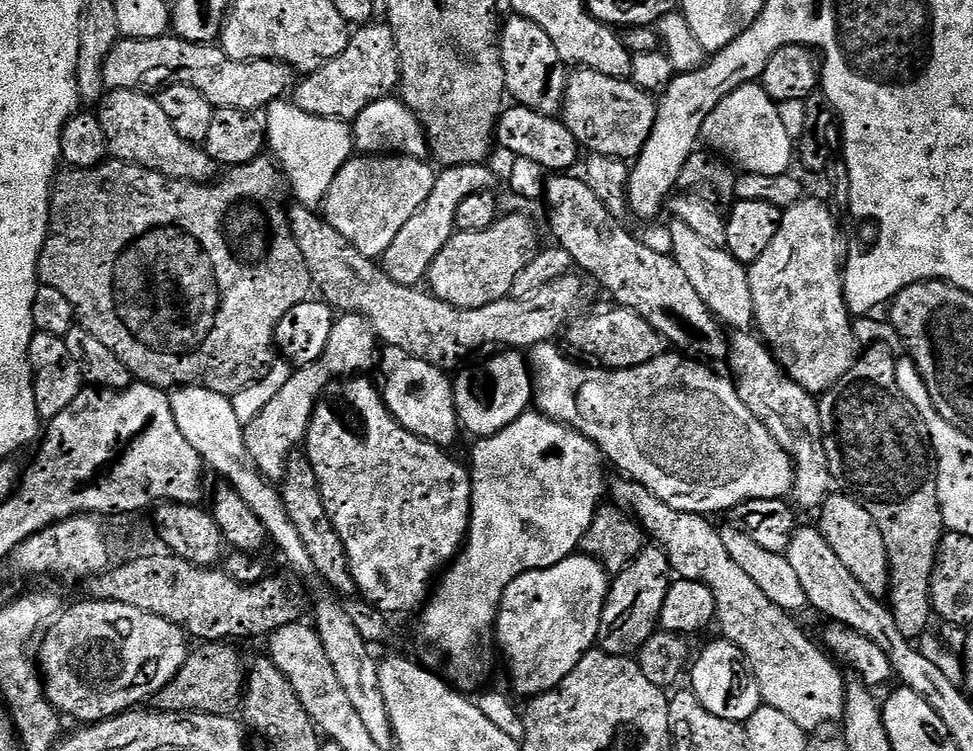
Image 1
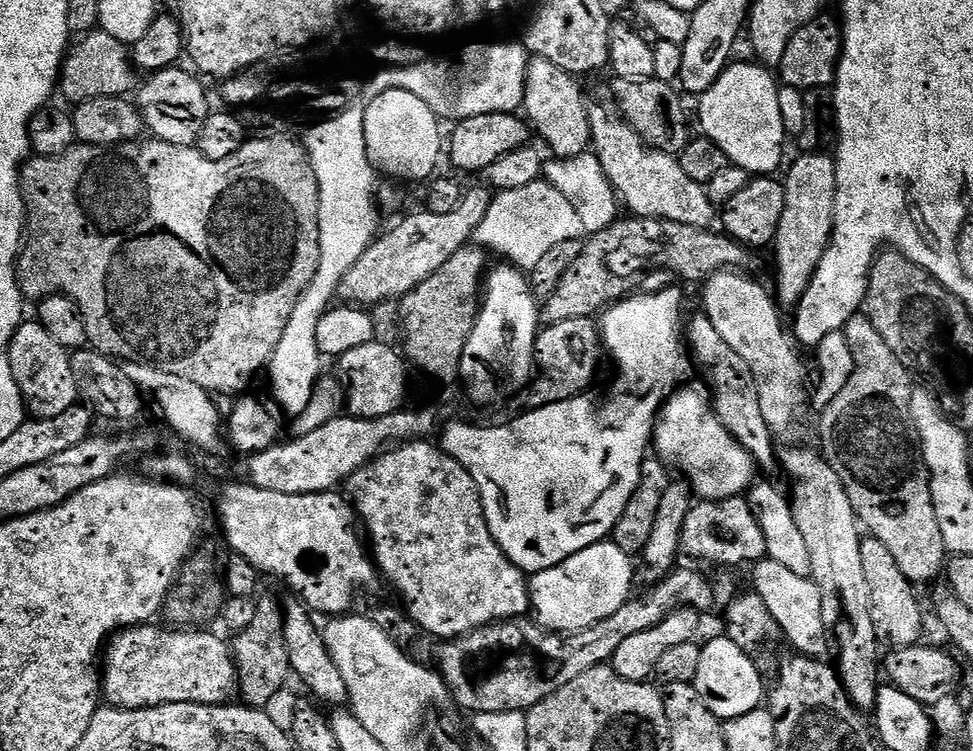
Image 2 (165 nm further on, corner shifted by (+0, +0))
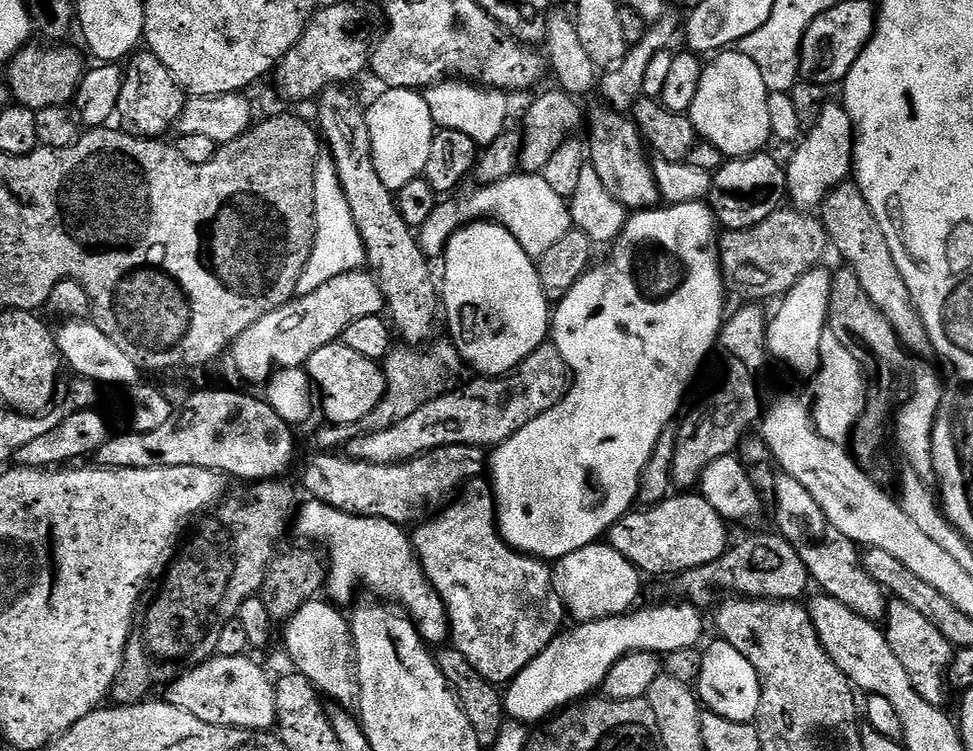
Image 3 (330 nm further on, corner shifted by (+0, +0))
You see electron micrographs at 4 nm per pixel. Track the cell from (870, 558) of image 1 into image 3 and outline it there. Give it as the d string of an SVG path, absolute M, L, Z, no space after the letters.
M895 598L888 602L887 624L886 635L890 650L894 650L902 666L906 666L906 674L910 674L910 682L914 682L918 694L922 694L922 698L931 704L947 705L950 695L947 675L952 664L954 646L945 638L942 630L938 630L938 626L934 626L934 622L922 614L922 610L914 610L914 606Z

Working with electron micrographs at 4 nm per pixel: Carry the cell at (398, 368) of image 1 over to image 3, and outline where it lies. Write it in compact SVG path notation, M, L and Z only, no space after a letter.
M342 342L322 346L315 354L310 354L306 365L308 379L315 391L324 395L324 412L333 425L359 425L384 400L388 391L388 378L379 363L370 358L362 358L355 350L350 350Z

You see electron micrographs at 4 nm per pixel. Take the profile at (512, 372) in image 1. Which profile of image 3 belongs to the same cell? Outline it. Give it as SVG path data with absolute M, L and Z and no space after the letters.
M475 222L468 223L449 238L447 247L444 250L442 257L442 264L444 264L444 280L442 276L442 308L448 311L448 328L450 339L456 345L456 349L460 352L461 358L464 359L465 365L469 369L472 368L473 373L480 376L499 376L501 378L507 377L509 374L516 371L524 359L530 355L537 348L538 345L545 343L550 336L550 301L544 297L542 290L542 282L536 273L536 264L534 260L526 254L526 250L518 242L518 238L497 222Z

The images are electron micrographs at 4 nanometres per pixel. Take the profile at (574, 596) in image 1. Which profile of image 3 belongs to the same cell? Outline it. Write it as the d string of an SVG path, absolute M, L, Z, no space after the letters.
M597 542L561 558L555 565L554 579L571 619L573 616L573 621L587 622L625 615L640 596L642 573L625 556L618 554L618 550L607 543Z

